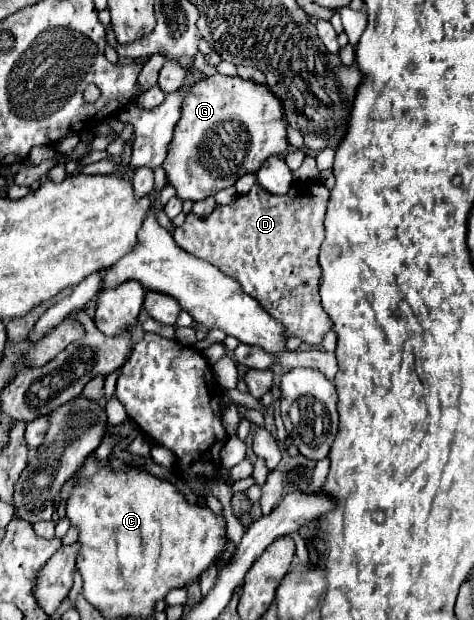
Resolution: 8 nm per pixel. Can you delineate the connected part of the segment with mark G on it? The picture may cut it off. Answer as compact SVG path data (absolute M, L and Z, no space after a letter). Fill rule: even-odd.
M215 74L187 90L163 170L181 200L199 202L233 186L243 174L257 172L269 156L283 154L287 146L287 120L279 98L263 84Z

